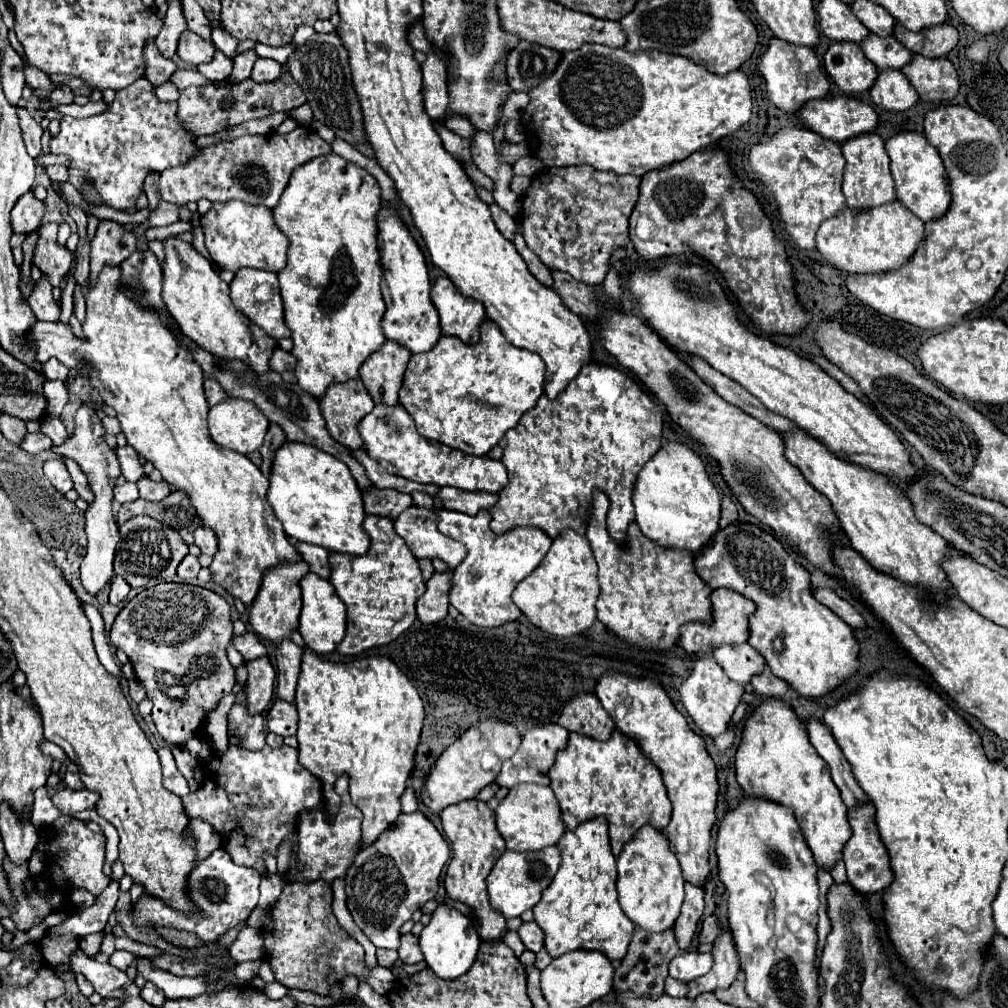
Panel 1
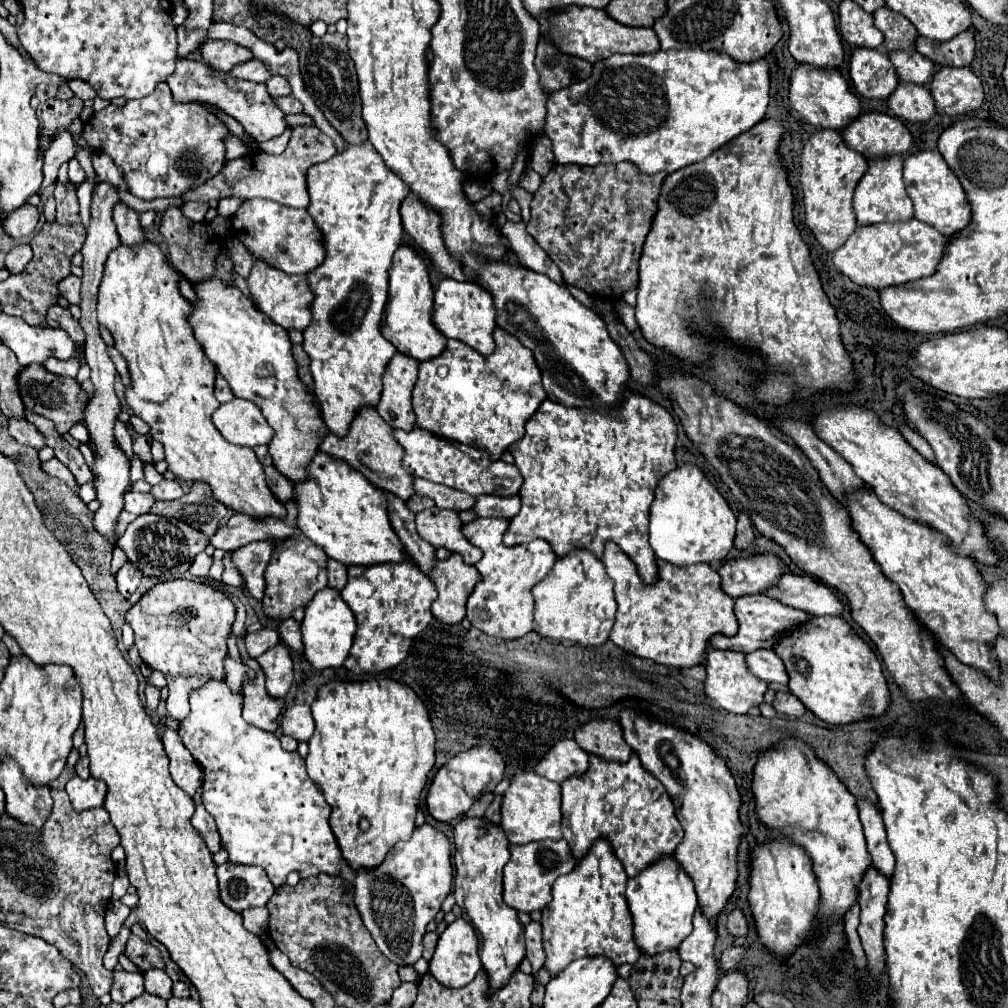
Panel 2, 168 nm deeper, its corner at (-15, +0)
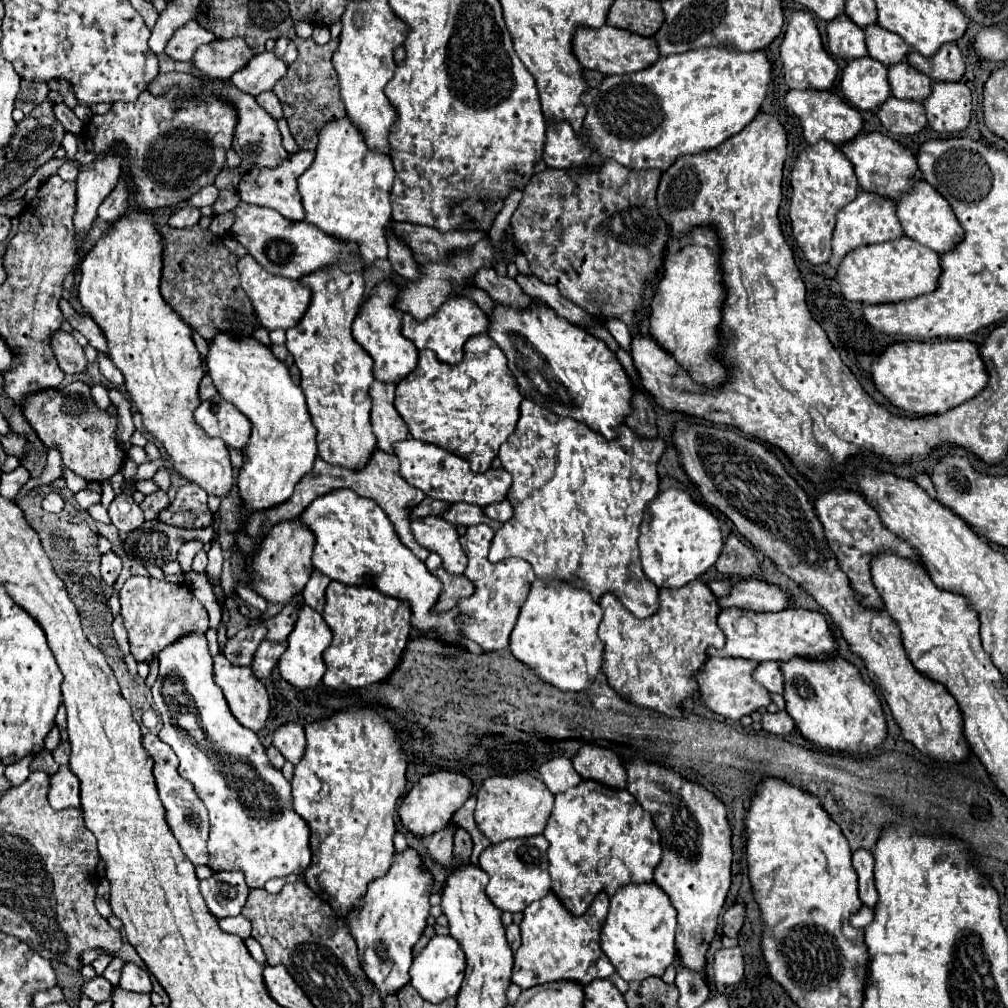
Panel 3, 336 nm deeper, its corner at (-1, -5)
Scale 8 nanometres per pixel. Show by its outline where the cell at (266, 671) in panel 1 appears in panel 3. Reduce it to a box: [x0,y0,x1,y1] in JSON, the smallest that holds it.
[252,640,286,680]

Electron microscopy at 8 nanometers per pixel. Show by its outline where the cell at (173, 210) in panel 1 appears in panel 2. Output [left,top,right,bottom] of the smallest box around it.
[182,201,208,221]

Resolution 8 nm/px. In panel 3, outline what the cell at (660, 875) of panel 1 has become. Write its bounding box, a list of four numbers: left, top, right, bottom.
[600,882,676,982]

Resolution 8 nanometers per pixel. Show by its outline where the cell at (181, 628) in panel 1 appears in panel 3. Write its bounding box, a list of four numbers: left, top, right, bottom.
[120,576,208,664]

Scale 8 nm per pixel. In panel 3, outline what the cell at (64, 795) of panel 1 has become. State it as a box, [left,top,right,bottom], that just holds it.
[48,766,80,810]

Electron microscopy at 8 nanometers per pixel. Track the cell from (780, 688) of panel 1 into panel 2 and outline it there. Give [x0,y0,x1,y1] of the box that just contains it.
[774,693,804,717]

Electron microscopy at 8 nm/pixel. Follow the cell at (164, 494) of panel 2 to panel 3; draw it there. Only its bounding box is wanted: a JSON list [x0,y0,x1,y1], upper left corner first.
[140,490,170,520]

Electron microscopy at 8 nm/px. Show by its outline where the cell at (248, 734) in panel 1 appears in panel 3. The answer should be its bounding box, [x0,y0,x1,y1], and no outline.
[214,654,270,732]

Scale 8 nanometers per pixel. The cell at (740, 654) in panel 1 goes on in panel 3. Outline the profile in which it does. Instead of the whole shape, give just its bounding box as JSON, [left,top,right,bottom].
[754,662,782,694]

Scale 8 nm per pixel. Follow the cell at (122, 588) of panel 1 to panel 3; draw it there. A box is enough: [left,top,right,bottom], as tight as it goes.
[102,552,122,586]

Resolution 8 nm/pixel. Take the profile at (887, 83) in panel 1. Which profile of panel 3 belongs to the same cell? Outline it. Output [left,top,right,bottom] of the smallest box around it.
[878,96,926,134]

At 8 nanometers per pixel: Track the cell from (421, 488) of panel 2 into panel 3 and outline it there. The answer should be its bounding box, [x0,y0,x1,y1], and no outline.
[442,504,500,530]

